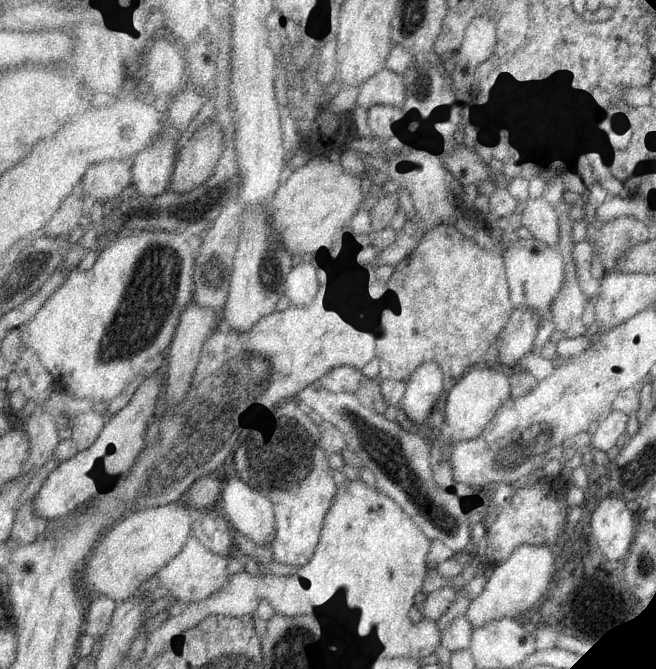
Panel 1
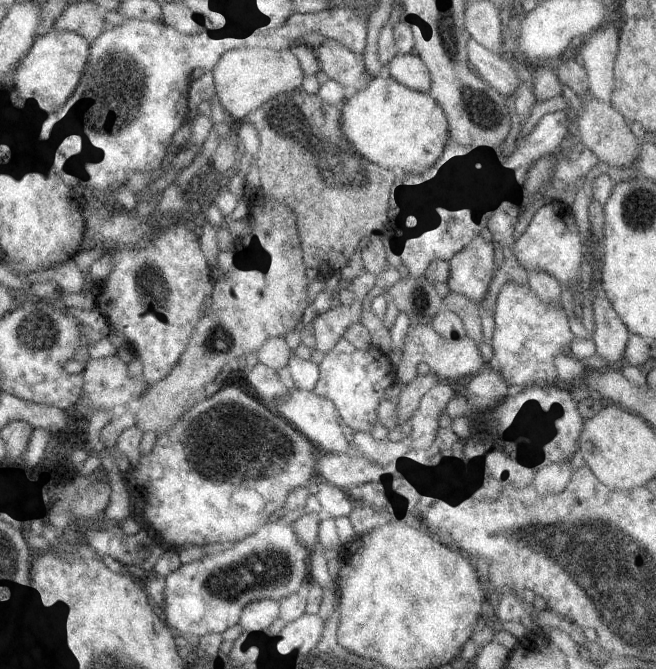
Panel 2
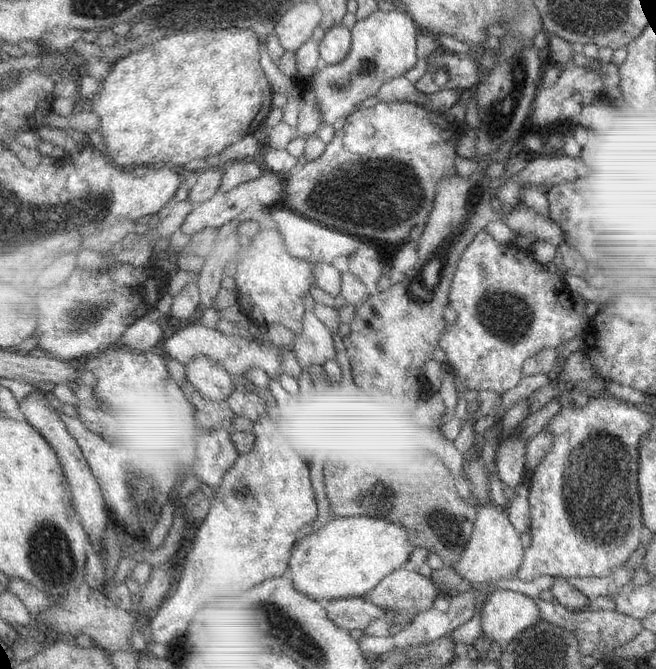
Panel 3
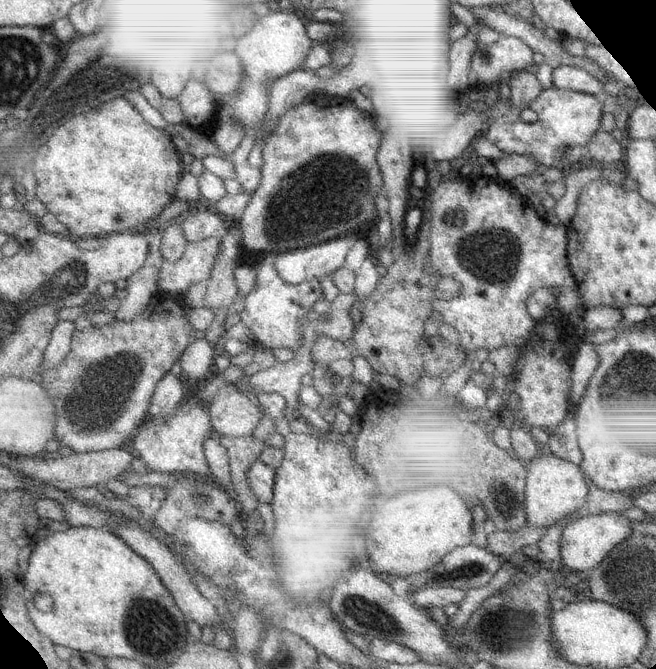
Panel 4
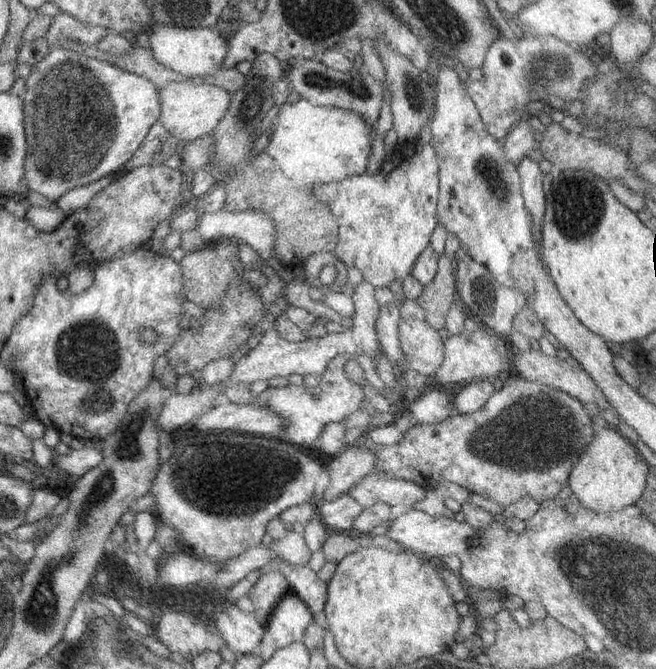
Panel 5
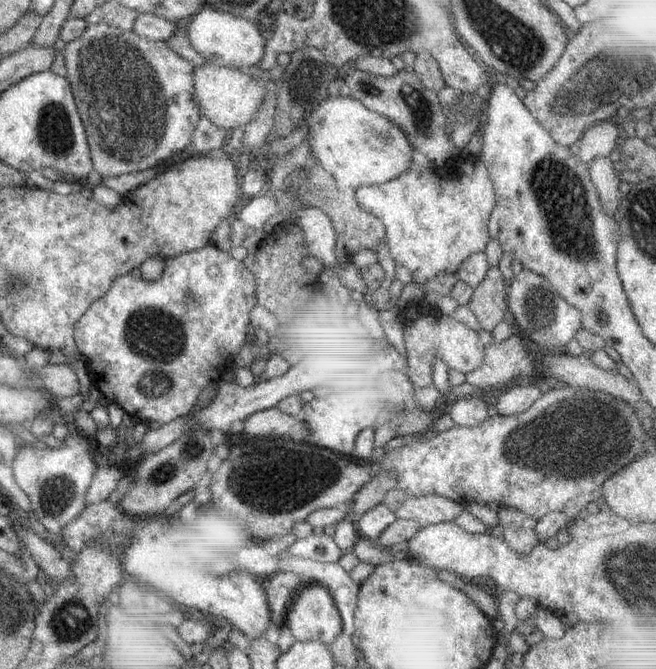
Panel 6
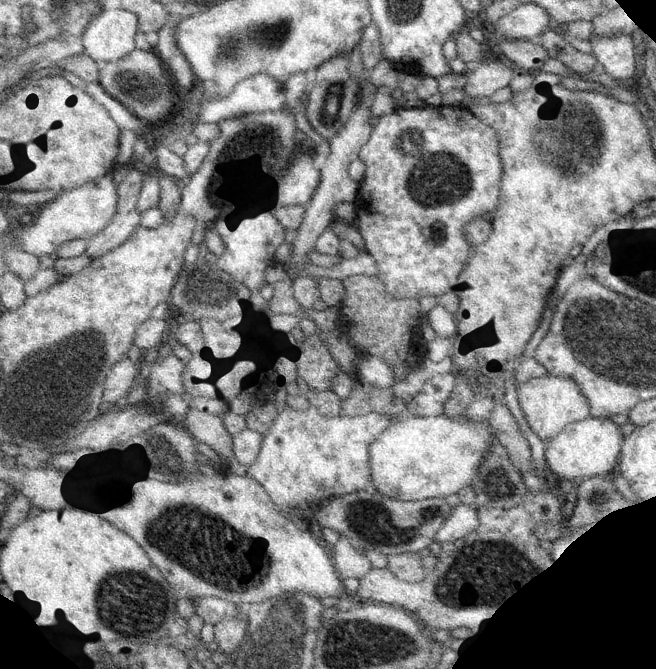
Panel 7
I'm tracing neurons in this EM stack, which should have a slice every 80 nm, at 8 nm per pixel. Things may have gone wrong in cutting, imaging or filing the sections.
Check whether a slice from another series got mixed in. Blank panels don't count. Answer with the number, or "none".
1

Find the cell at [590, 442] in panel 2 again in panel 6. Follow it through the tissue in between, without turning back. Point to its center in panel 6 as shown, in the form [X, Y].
[644, 492]

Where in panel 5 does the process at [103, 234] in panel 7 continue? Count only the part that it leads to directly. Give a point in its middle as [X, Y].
[396, 493]

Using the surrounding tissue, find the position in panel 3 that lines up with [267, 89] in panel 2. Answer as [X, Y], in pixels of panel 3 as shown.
[470, 541]

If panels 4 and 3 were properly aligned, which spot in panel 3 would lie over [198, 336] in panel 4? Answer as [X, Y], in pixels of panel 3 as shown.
[188, 284]

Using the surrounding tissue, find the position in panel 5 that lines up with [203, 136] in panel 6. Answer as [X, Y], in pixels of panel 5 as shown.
[152, 147]

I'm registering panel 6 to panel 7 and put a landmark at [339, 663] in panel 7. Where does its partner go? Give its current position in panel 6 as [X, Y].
[546, 41]

